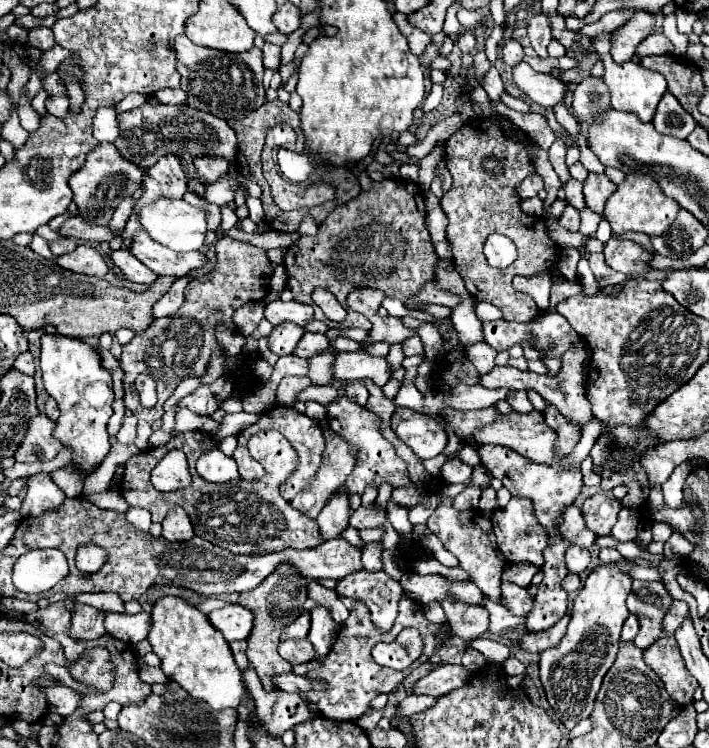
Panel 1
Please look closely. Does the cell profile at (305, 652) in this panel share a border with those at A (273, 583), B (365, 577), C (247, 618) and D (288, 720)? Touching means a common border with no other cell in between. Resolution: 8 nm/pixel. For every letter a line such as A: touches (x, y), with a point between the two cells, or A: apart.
A: touches (280, 655)
B: apart
C: apart
D: apart

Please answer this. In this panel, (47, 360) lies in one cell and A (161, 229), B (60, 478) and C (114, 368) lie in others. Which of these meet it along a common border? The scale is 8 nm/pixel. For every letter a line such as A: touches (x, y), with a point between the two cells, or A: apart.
A: apart
B: touches (77, 469)
C: touches (107, 371)

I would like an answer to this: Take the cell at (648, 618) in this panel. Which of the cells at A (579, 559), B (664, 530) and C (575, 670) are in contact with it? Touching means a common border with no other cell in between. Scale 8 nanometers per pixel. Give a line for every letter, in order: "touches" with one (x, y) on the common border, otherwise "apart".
A: apart
B: apart
C: touches (627, 596)

